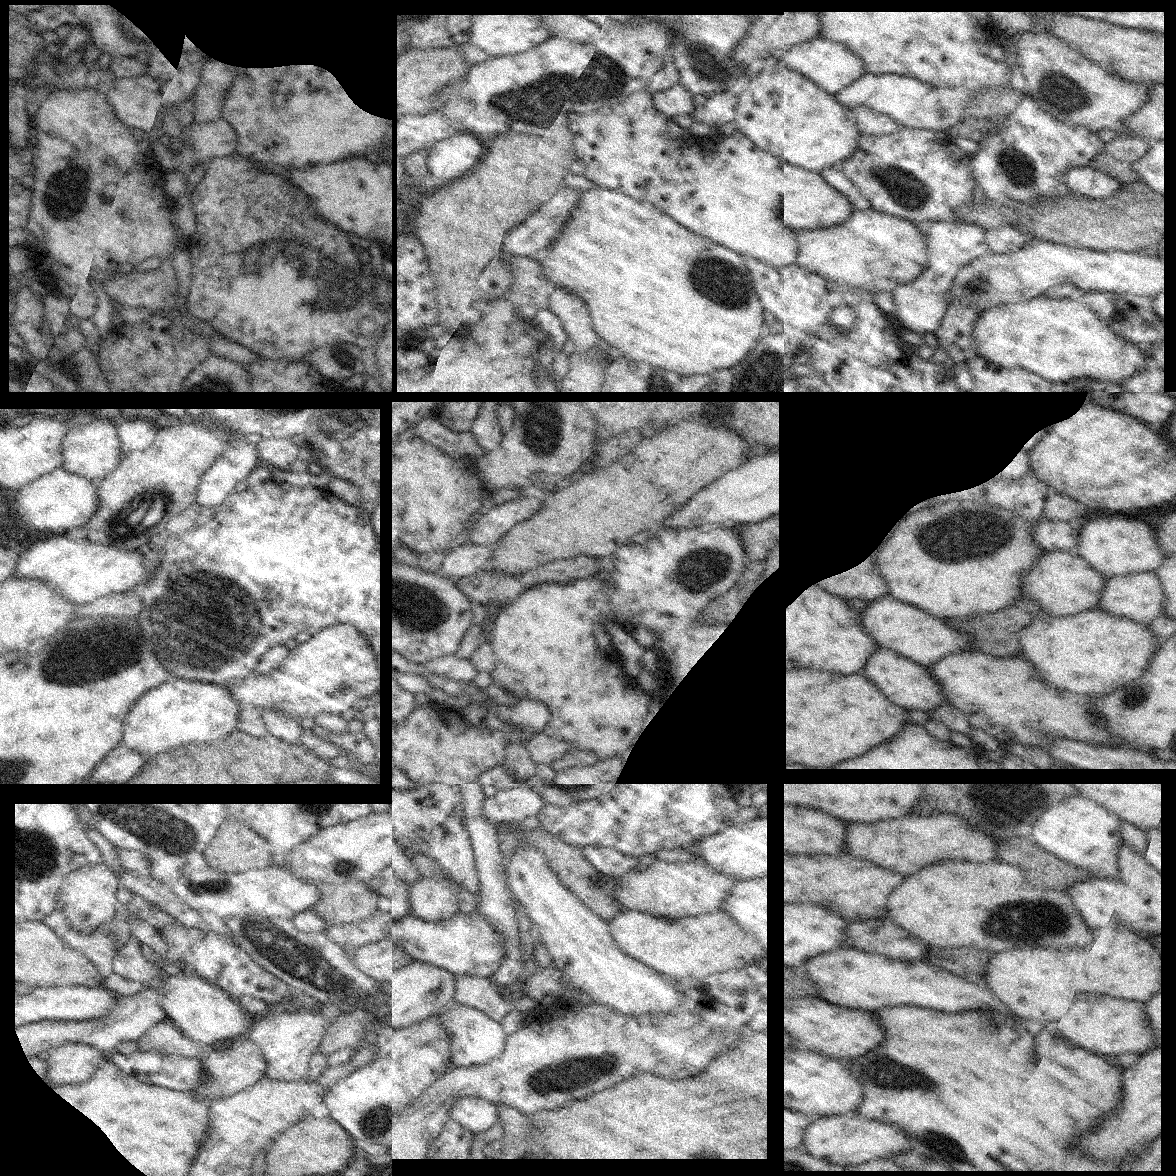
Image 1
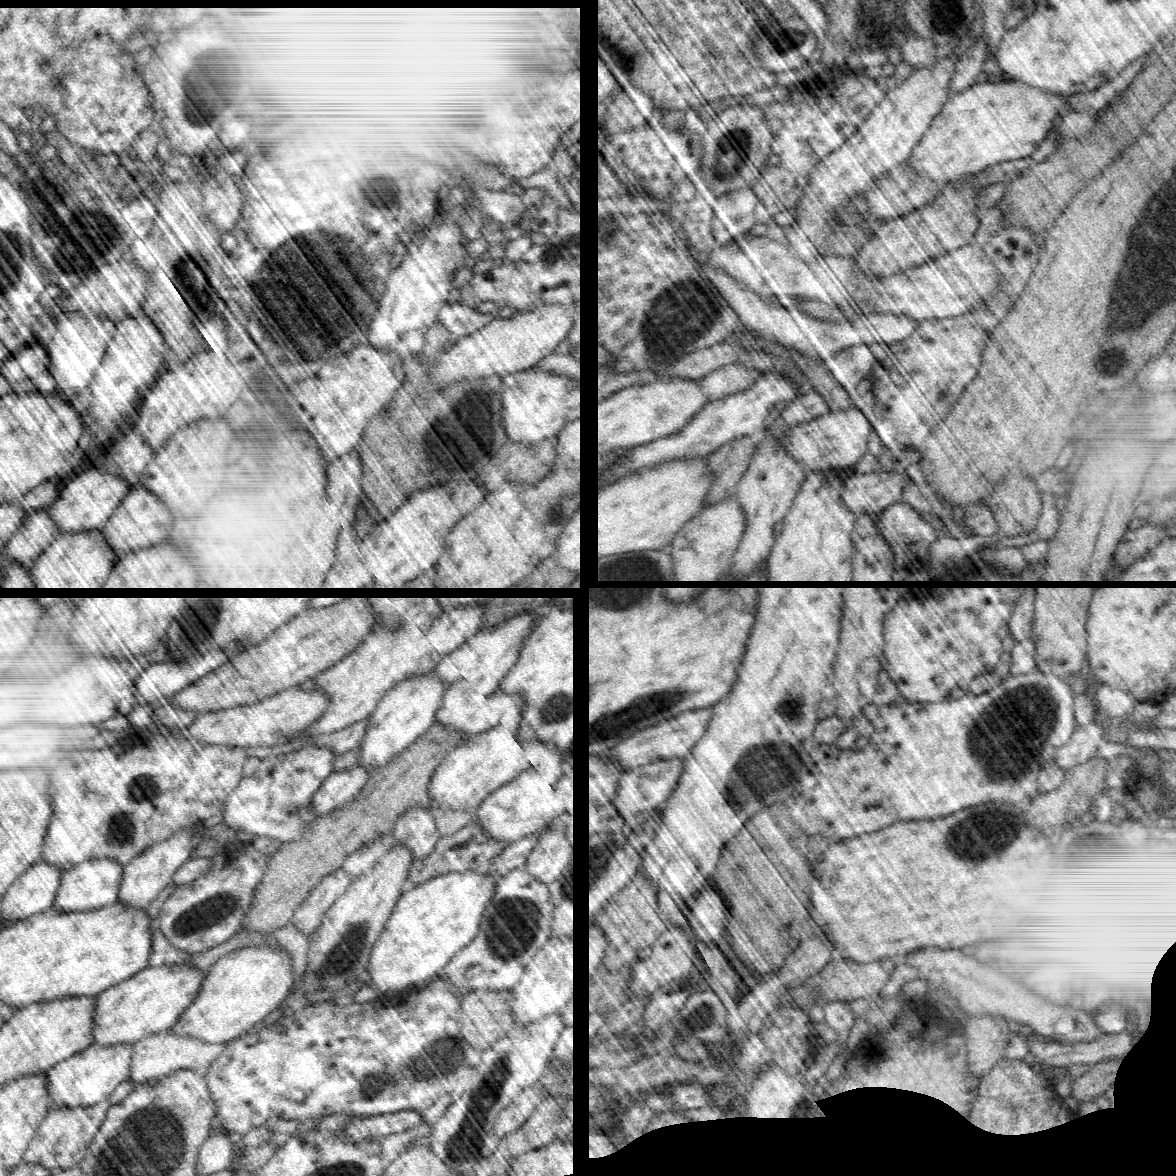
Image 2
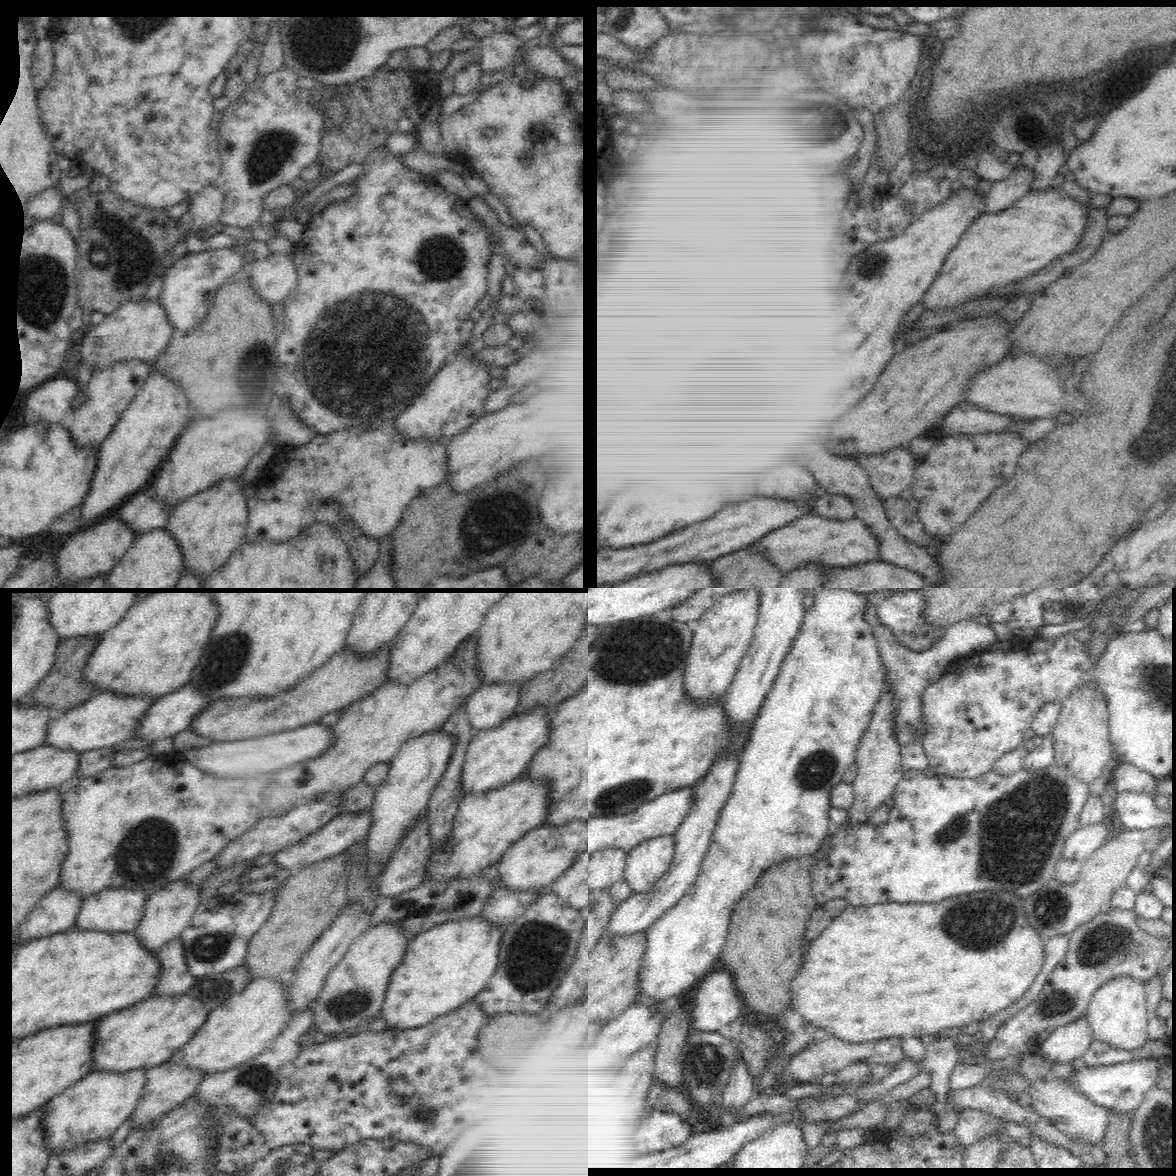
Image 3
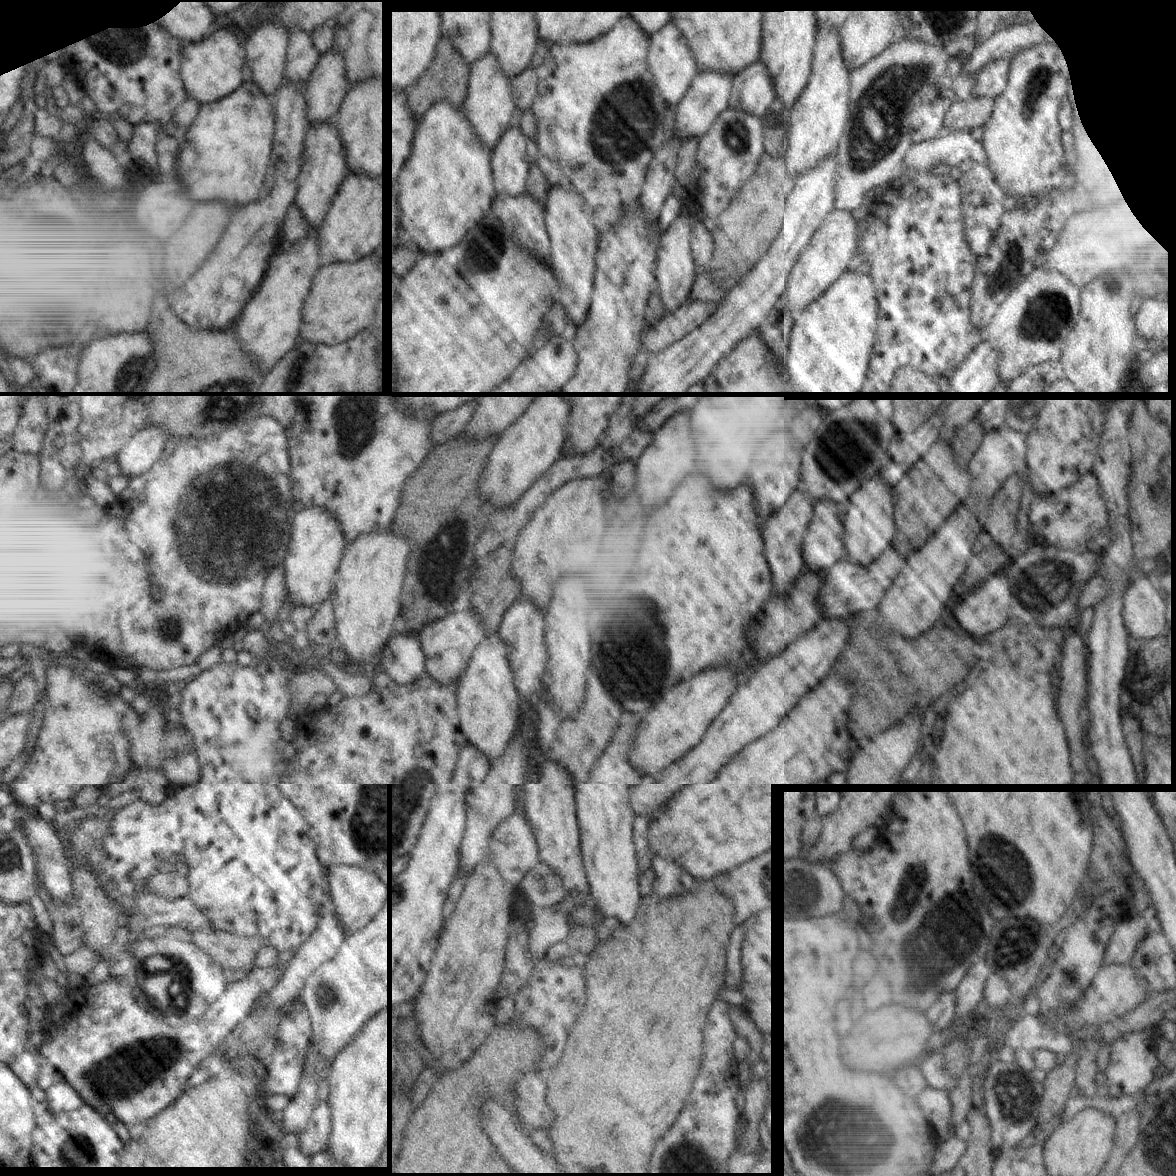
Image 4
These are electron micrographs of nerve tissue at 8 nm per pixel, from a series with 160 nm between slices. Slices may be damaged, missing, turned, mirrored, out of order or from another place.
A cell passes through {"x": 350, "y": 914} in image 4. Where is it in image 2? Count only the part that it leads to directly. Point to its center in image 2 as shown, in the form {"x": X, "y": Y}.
{"x": 944, "y": 287}

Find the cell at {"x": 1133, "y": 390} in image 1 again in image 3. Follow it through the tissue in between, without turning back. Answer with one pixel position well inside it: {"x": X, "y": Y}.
{"x": 578, "y": 887}

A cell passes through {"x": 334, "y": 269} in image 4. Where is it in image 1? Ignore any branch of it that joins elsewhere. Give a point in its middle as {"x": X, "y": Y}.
{"x": 12, "y": 615}

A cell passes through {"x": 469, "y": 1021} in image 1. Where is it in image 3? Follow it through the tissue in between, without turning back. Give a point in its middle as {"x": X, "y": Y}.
{"x": 816, "y": 538}

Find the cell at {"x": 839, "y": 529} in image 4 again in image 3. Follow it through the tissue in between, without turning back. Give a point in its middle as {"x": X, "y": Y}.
{"x": 606, "y": 867}

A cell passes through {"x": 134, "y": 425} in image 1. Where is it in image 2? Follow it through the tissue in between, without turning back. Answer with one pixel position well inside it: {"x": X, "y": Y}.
{"x": 135, "y": 220}

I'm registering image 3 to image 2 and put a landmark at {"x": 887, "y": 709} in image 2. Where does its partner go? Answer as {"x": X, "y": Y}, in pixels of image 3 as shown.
{"x": 912, "y": 782}

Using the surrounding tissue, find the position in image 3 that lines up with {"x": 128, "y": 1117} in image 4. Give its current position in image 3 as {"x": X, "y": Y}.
{"x": 912, "y": 40}

